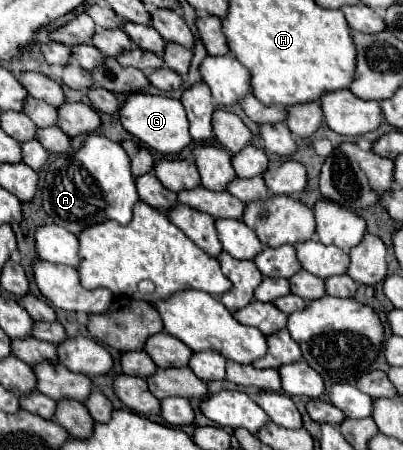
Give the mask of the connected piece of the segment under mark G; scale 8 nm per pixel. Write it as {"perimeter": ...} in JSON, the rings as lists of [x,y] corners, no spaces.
{"perimeter":[[[135,91],[119,107],[119,119],[121,119],[121,125],[125,127],[125,131],[129,131],[141,143],[145,143],[147,147],[151,147],[151,149],[155,149],[159,153],[175,155],[183,147],[187,147],[191,143],[187,115],[185,115],[183,105],[179,103],[179,99]]]}

